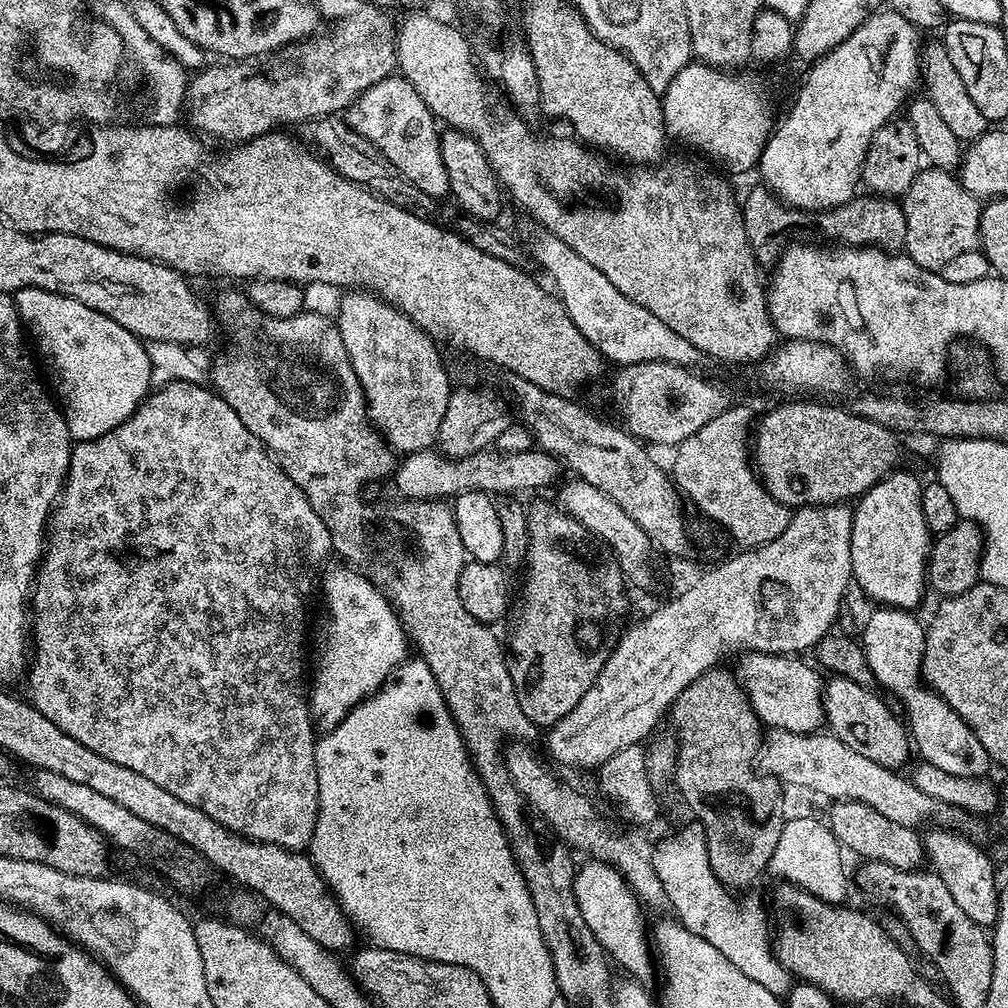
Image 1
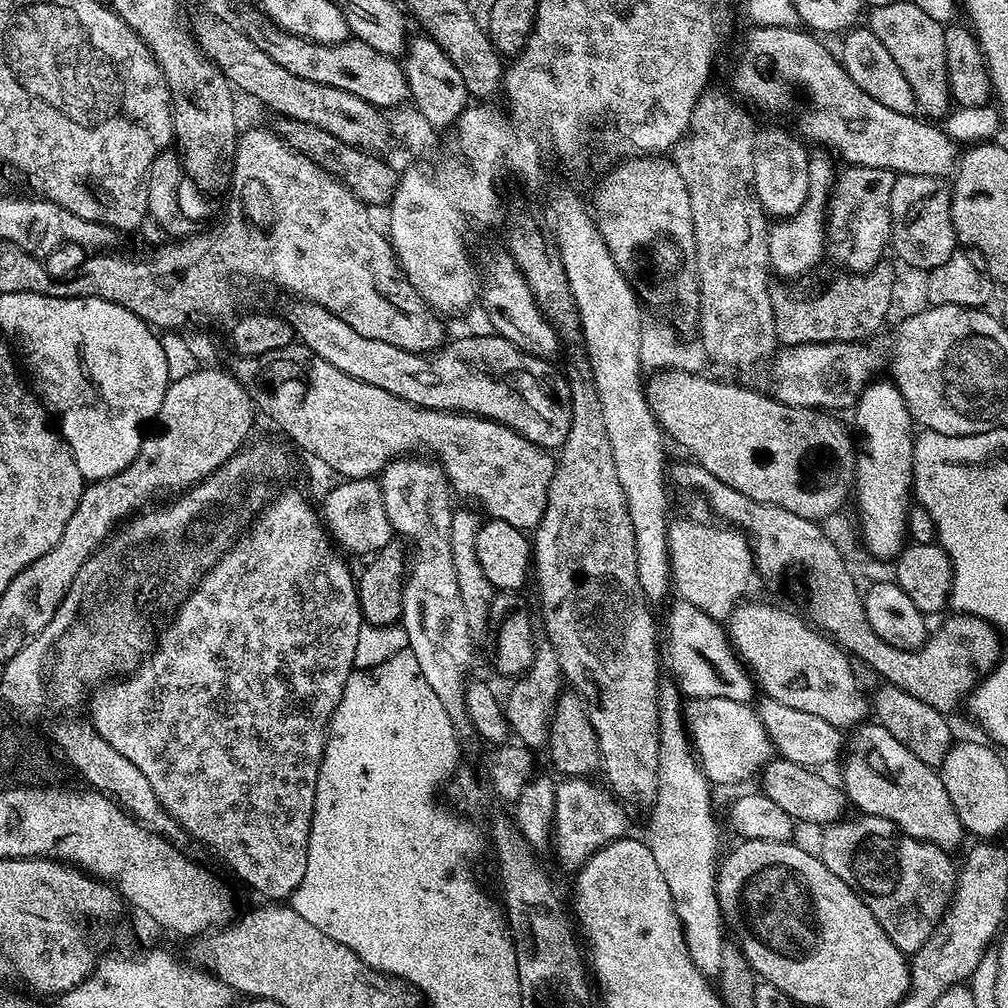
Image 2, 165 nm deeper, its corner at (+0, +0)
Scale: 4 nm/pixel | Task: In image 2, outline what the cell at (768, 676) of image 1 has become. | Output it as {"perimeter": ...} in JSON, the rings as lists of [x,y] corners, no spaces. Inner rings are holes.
{"perimeter":[[[676,598],[673,601],[668,608],[668,633],[665,636],[663,633],[662,636],[662,660],[667,671],[668,668],[672,671],[671,679],[677,688],[685,697],[693,700],[701,700],[709,696],[710,698],[730,698],[734,702],[743,704],[749,703],[753,699],[751,696],[752,688],[754,692],[754,677],[733,648],[725,625],[721,621],[710,618],[710,614],[698,610],[698,606],[694,606],[688,600]]]}

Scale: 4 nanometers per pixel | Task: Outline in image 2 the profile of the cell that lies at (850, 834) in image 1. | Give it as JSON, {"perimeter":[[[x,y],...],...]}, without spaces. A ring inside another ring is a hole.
{"perimeter":[[[773,758],[760,769],[758,781],[760,780],[759,791],[766,798],[784,810],[792,819],[801,824],[820,824],[827,826],[836,823],[849,811],[850,801],[844,795],[843,787],[831,784],[824,776],[819,776],[819,771],[811,767],[804,767],[783,758]]]}

